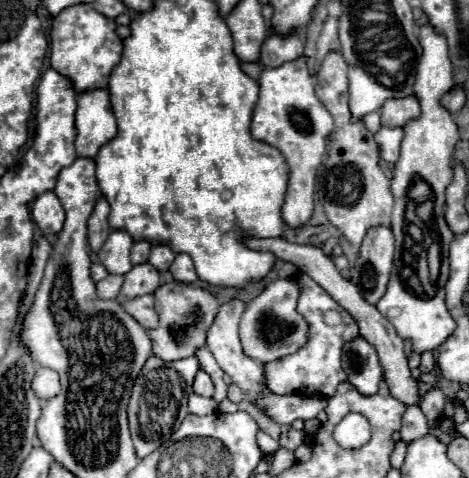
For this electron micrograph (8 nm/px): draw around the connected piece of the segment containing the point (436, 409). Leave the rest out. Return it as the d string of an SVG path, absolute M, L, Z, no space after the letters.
M440 388L428 390L428 392L424 394L422 402L420 402L420 408L422 408L422 412L424 412L426 418L428 418L428 424L434 426L434 420L436 420L438 416L442 416L442 412L444 412L444 392L442 392Z

